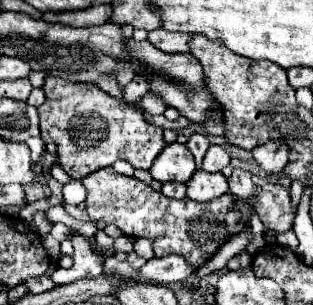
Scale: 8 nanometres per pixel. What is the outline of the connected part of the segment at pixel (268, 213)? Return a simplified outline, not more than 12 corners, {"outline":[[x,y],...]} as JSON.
{"outline":[[235,168],[228,186],[266,230],[292,228],[296,206],[282,184]]}

